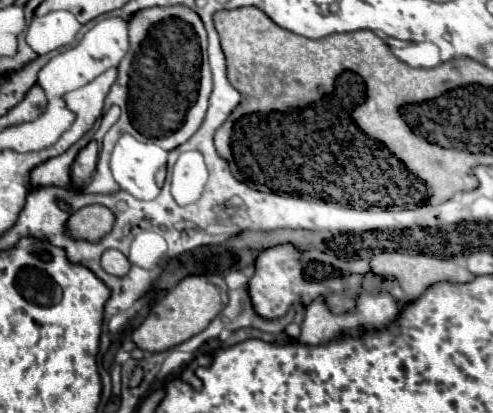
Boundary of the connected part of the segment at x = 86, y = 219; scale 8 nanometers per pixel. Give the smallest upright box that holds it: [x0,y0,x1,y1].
[67,206,115,242]

